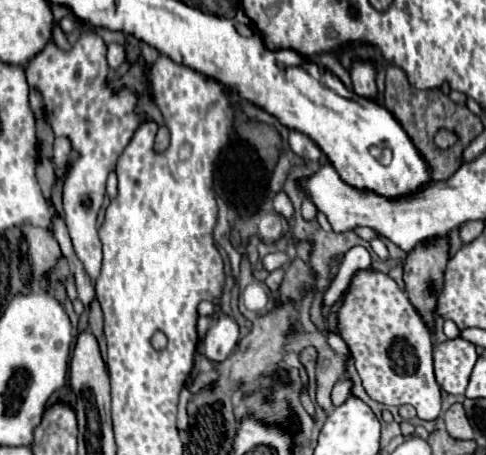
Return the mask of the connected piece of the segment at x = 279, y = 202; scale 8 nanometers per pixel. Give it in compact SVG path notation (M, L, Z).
M277 192L277 194L275 194L275 198L273 198L273 208L275 208L275 212L279 212L279 214L285 216L285 218L291 218L291 216L293 216L293 204L291 204L291 200L287 198L285 192Z

